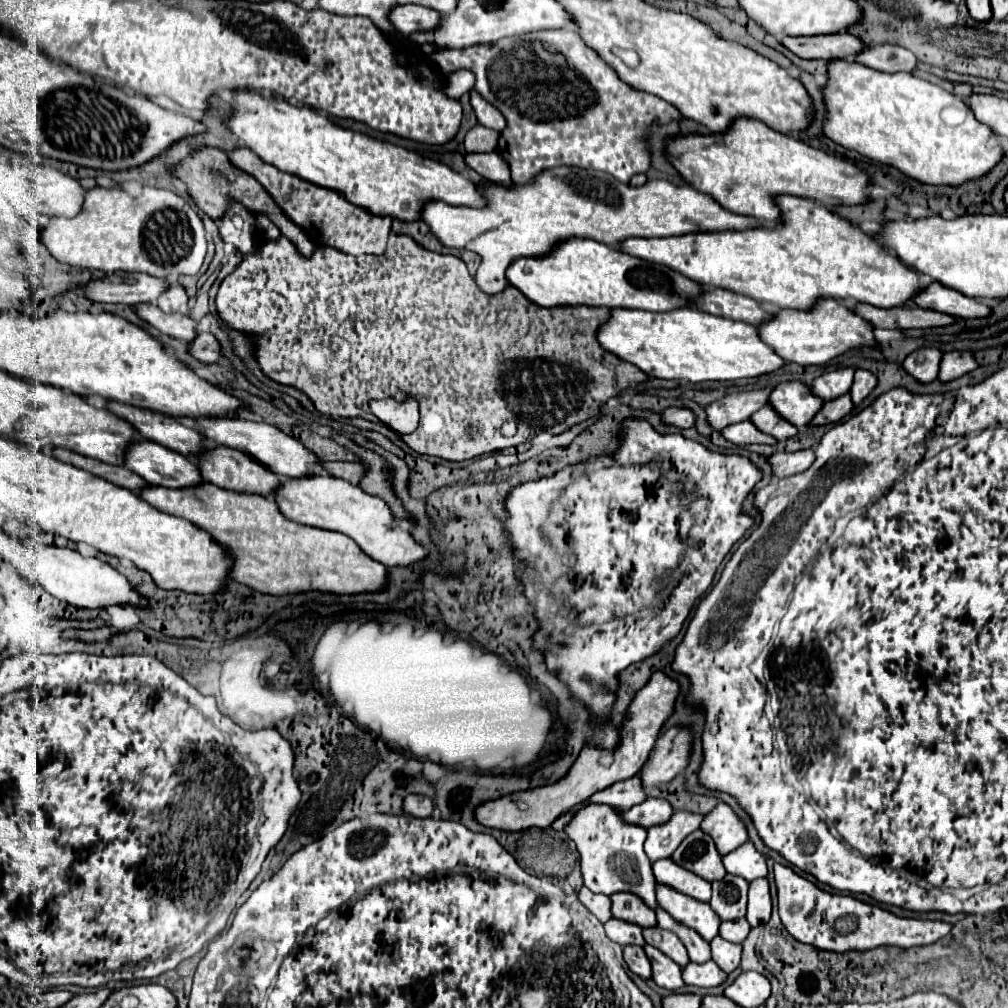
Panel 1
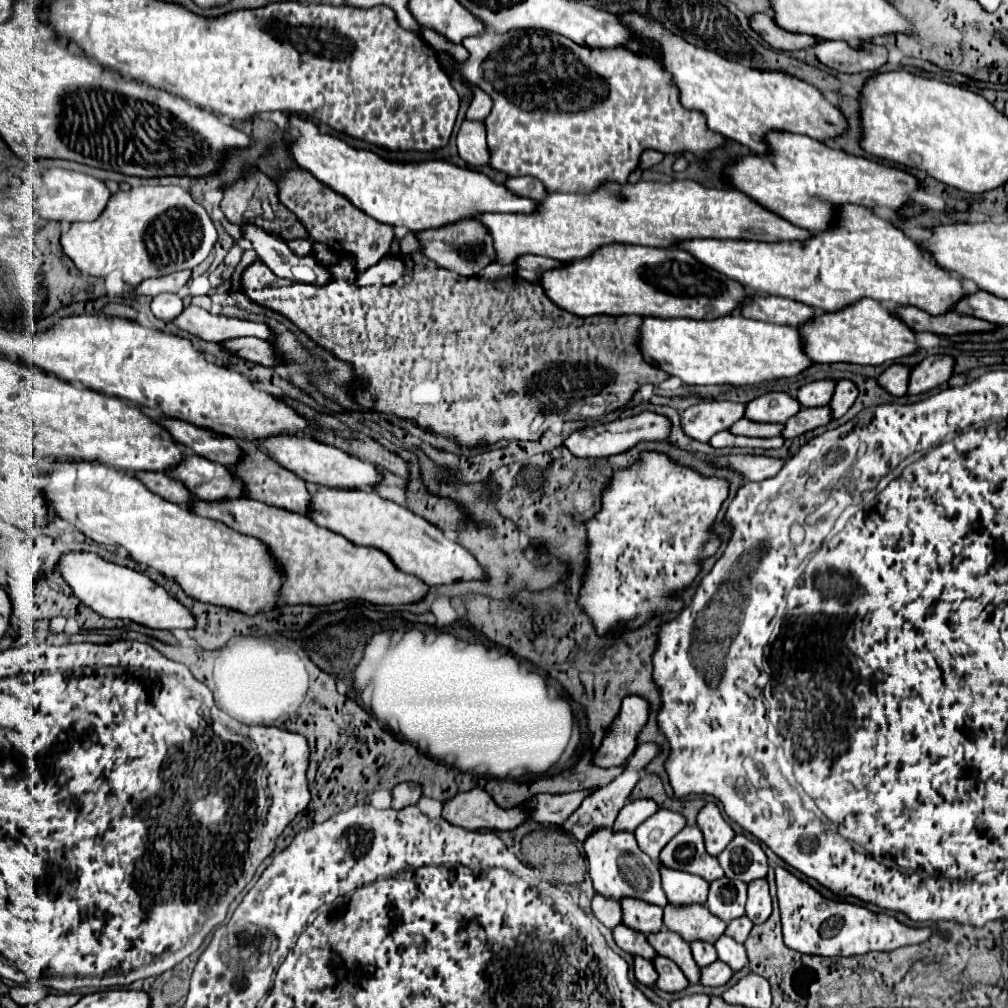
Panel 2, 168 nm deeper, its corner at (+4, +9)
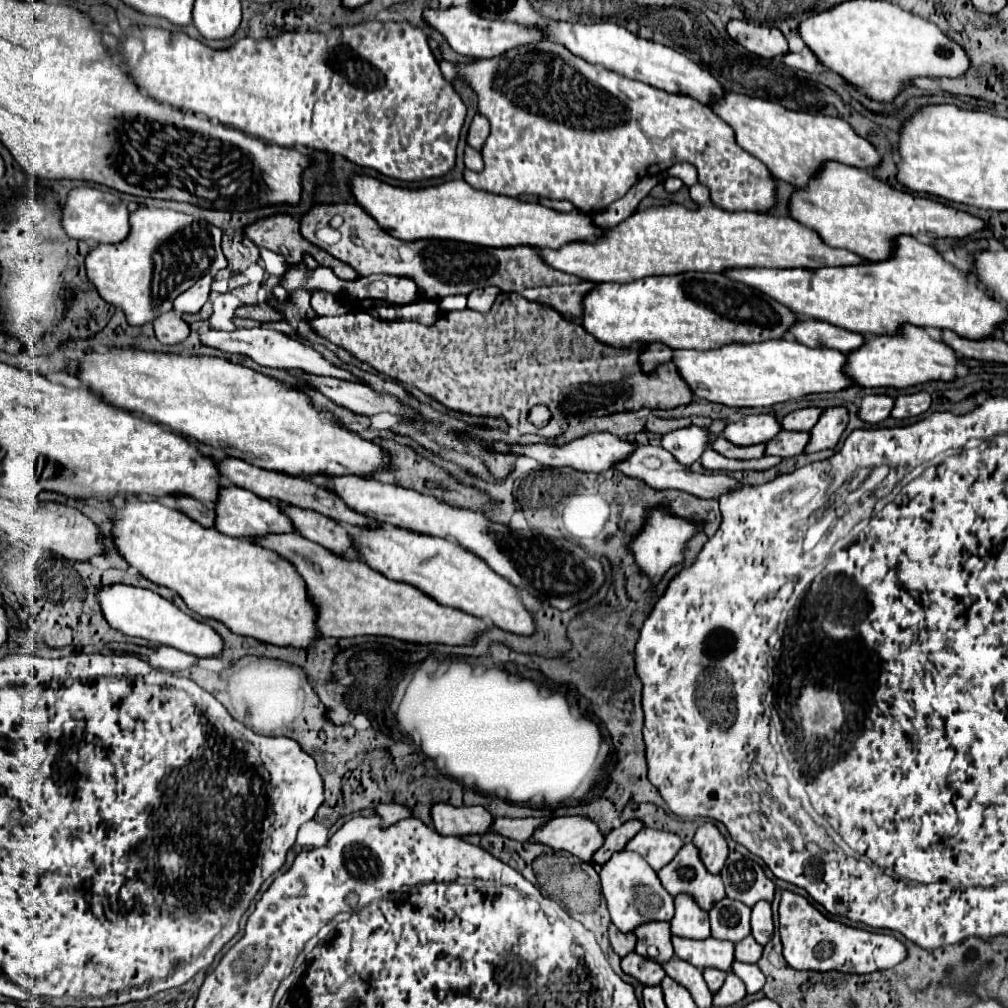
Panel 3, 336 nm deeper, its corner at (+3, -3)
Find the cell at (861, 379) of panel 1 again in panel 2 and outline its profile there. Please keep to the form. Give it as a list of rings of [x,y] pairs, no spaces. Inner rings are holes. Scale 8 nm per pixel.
[[[842,379],[836,383],[836,391],[834,391],[834,397],[830,401],[830,407],[832,407],[832,417],[838,419],[842,417],[854,403],[854,399],[858,397],[858,387],[850,381],[850,379]]]

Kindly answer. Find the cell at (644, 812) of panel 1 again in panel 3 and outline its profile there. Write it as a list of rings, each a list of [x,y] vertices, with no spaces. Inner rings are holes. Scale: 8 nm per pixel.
[[[633,819],[633,821],[623,823],[623,825],[617,827],[617,829],[613,829],[613,831],[605,837],[603,845],[599,847],[599,851],[593,853],[593,859],[591,859],[591,861],[597,863],[597,865],[605,865],[605,863],[611,859],[613,853],[625,849],[625,843],[627,843],[641,827],[643,827],[643,825],[641,825],[639,821]]]

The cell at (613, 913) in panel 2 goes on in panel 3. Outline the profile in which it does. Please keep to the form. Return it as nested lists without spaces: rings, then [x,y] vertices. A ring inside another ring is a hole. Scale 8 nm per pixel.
[[[613,925],[609,927],[609,939],[611,939],[611,945],[613,945],[613,951],[619,955],[619,957],[625,957],[629,951],[635,949],[635,935],[625,935],[621,931],[617,931]]]

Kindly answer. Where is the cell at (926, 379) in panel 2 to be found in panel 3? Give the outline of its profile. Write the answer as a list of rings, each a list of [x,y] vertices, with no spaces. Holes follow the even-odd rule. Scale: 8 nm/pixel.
[[[925,391],[913,393],[913,395],[899,395],[895,399],[895,407],[891,411],[891,417],[895,419],[909,419],[925,413],[931,405],[931,395]]]

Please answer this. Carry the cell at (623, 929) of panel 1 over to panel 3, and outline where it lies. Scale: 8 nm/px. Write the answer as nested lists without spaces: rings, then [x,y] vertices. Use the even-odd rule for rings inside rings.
[[[629,953],[625,959],[621,959],[623,973],[635,977],[641,985],[659,985],[665,977],[665,971],[659,963],[653,963],[651,959],[641,959],[637,953]]]

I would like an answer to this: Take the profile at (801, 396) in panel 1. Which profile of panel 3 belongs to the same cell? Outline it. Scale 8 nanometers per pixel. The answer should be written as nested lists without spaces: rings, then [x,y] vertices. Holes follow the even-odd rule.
[[[747,415],[739,423],[727,423],[721,435],[733,445],[747,447],[757,443],[767,443],[779,431],[781,425],[773,415]]]

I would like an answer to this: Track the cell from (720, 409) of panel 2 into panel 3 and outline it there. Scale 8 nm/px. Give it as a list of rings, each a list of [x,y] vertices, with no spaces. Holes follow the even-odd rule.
[[[693,425],[687,429],[671,431],[661,437],[661,447],[667,449],[675,457],[675,461],[679,461],[683,467],[689,467],[709,447],[707,445],[707,429]]]

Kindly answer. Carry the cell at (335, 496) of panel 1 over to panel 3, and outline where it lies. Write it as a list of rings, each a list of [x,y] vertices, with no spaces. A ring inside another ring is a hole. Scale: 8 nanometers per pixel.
[[[381,525],[377,531],[353,529],[351,535],[357,543],[361,543],[361,561],[383,573],[387,579],[409,583],[437,603],[487,619],[491,625],[507,633],[523,637],[531,637],[535,633],[537,627],[533,615],[525,609],[517,587],[491,571],[485,561],[477,559],[463,547],[457,547],[445,539],[433,539],[429,535],[417,535],[413,531],[389,525]]]

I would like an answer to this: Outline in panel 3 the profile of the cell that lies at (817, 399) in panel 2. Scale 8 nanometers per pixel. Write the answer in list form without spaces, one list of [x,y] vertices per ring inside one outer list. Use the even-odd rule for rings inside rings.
[[[813,407],[799,409],[799,411],[793,411],[793,413],[785,415],[781,419],[781,427],[785,431],[805,431],[805,433],[809,433],[813,429],[813,425],[817,423],[819,415],[821,415],[821,411],[813,409]]]

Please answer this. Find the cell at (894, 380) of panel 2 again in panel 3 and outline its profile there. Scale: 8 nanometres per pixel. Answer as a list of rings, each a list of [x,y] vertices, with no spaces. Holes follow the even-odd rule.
[[[869,395],[869,397],[863,397],[861,405],[859,405],[859,419],[869,423],[869,425],[875,425],[883,419],[889,417],[891,409],[893,409],[893,399],[887,397],[887,395]]]

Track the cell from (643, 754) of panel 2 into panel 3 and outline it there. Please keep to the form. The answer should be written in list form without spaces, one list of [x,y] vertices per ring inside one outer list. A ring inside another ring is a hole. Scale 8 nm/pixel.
[[[581,815],[575,817],[555,817],[535,829],[529,839],[531,843],[541,843],[553,851],[569,851],[571,855],[589,863],[593,851],[603,843],[599,827]]]

